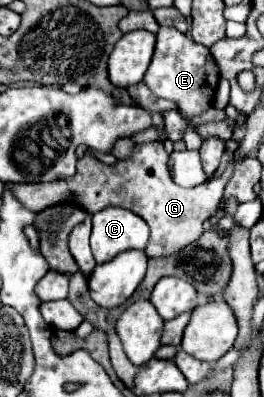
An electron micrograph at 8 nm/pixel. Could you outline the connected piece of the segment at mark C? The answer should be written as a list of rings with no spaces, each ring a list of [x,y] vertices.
[[[109,206],[93,216],[91,250],[97,264],[109,262],[125,250],[145,250],[147,240],[147,222],[131,210]]]

